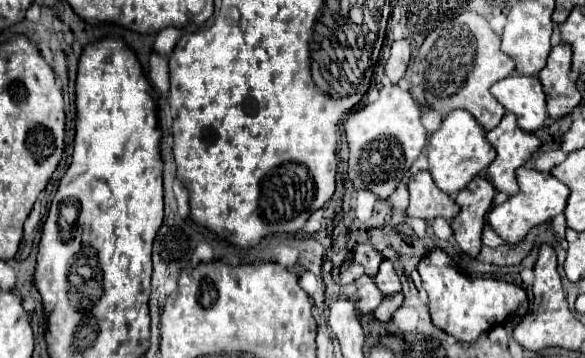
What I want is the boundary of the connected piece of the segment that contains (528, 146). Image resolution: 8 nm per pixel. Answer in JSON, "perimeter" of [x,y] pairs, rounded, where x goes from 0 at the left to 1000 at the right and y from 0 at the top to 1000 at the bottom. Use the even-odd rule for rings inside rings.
{"perimeter":[[[867,313],[853,352],[832,369],[832,391],[850,425],[850,441],[832,475],[846,531],[867,547],[884,542],[887,520],[880,503],[880,475],[894,464],[908,441],[908,430],[918,425],[918,413],[925,408],[921,385],[891,363],[877,318]]]}

